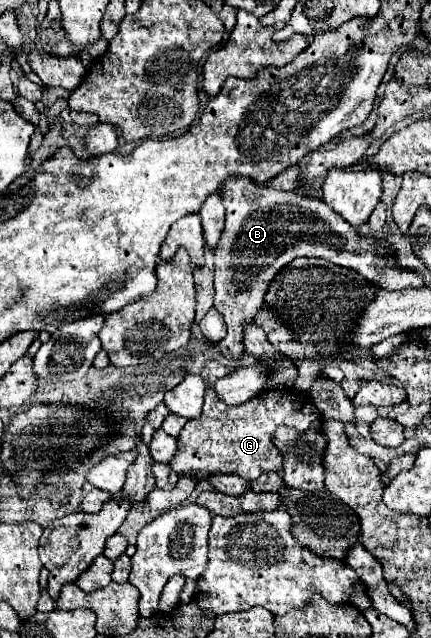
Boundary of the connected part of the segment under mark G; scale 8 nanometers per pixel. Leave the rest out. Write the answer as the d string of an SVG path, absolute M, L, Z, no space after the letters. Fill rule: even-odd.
M208 384L202 418L188 420L178 438L176 458L172 458L168 466L178 474L238 474L256 480L272 470L282 470L284 458L272 442L278 426L290 426L298 432L310 428L318 430L322 426L322 416L312 404L308 392L300 392L298 388L270 388L240 406L226 406L218 398L214 384Z

